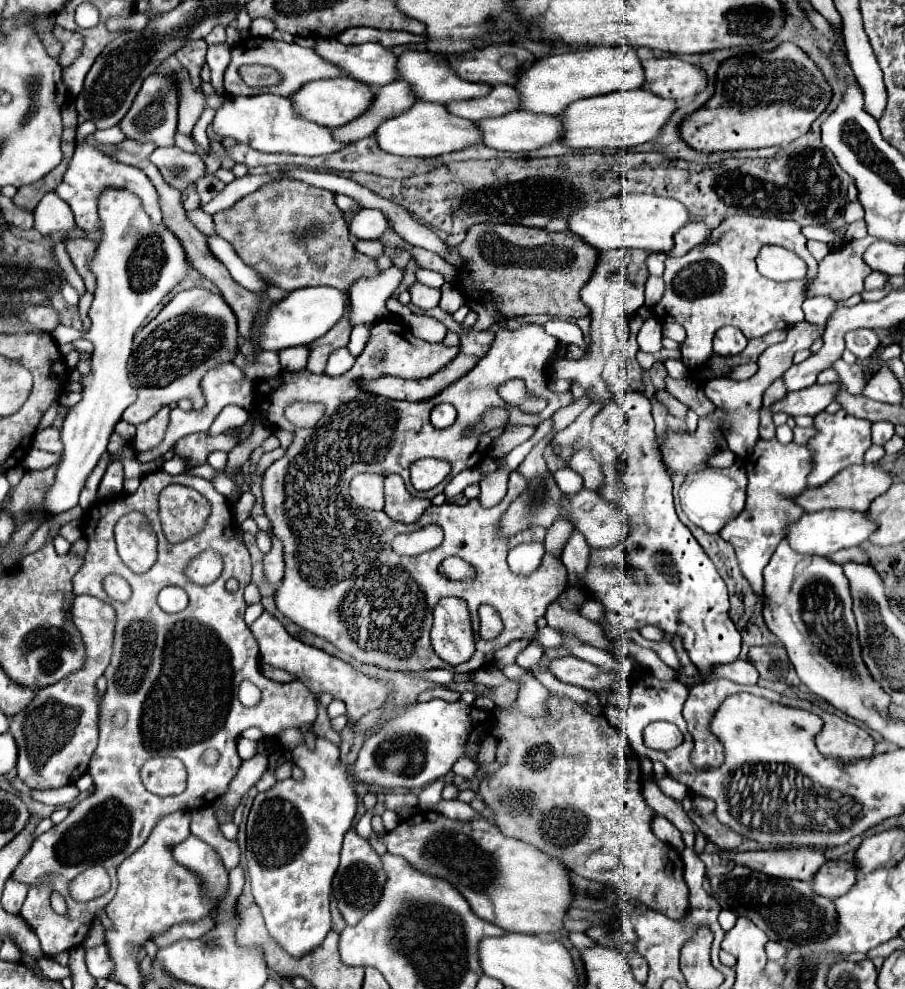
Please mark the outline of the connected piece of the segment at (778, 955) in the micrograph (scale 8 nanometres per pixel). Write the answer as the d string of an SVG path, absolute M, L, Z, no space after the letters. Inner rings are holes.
M768 941L765 945L765 952L768 958L767 963L781 960L785 964L787 949L781 945L781 943L777 943L777 941Z

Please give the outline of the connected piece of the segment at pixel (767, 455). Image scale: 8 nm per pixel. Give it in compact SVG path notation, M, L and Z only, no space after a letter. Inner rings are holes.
M777 439L759 441L753 455L747 457L747 503L737 519L731 519L719 535L733 545L739 569L753 591L763 601L763 569L769 563L779 541L787 535L787 527L805 513L793 499L805 491L805 475L809 475L809 449L805 445L781 445Z

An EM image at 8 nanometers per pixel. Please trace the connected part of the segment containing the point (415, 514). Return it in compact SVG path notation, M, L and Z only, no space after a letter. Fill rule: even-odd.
M399 475L385 477L385 513L399 523L415 523L423 511L431 505L429 499L417 499L409 495Z

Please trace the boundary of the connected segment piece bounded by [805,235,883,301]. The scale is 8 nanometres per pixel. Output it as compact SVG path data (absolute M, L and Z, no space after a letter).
M867 235L851 241L839 251L831 251L821 263L817 275L807 283L805 295L827 295L835 301L847 299L863 289L863 279L869 275L869 265L863 261L865 249L882 239Z

